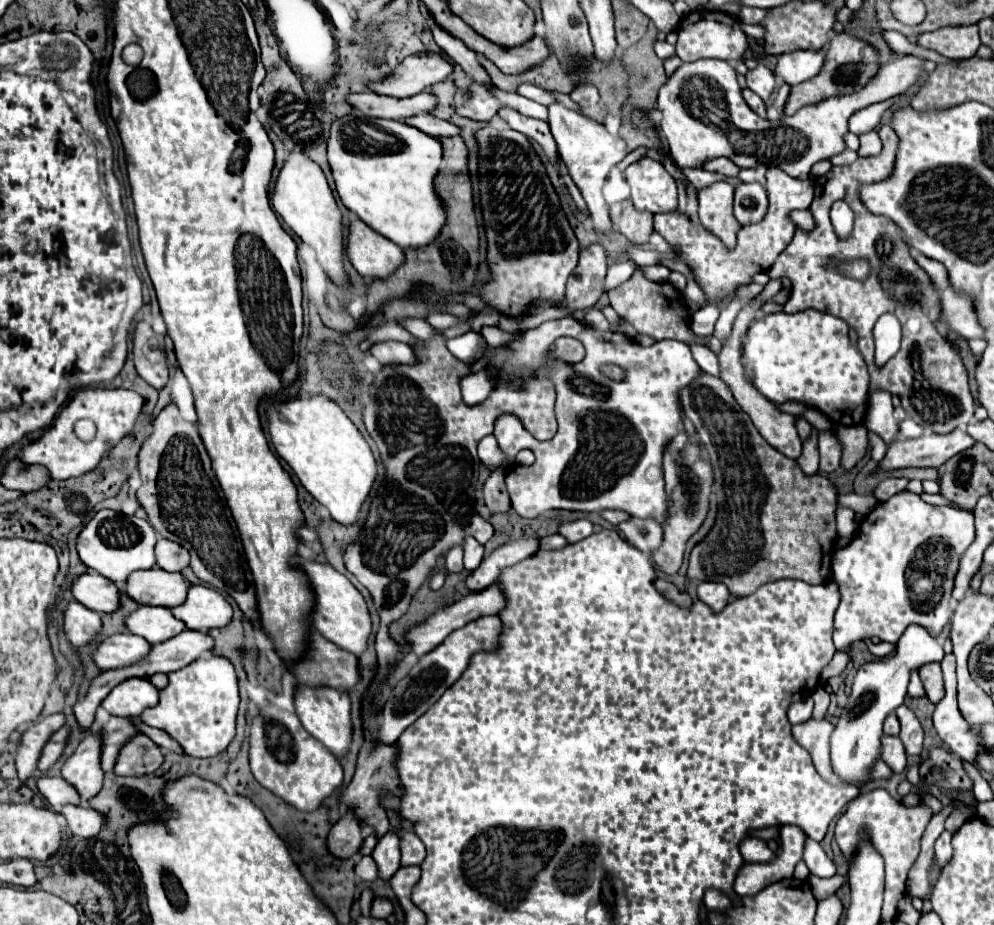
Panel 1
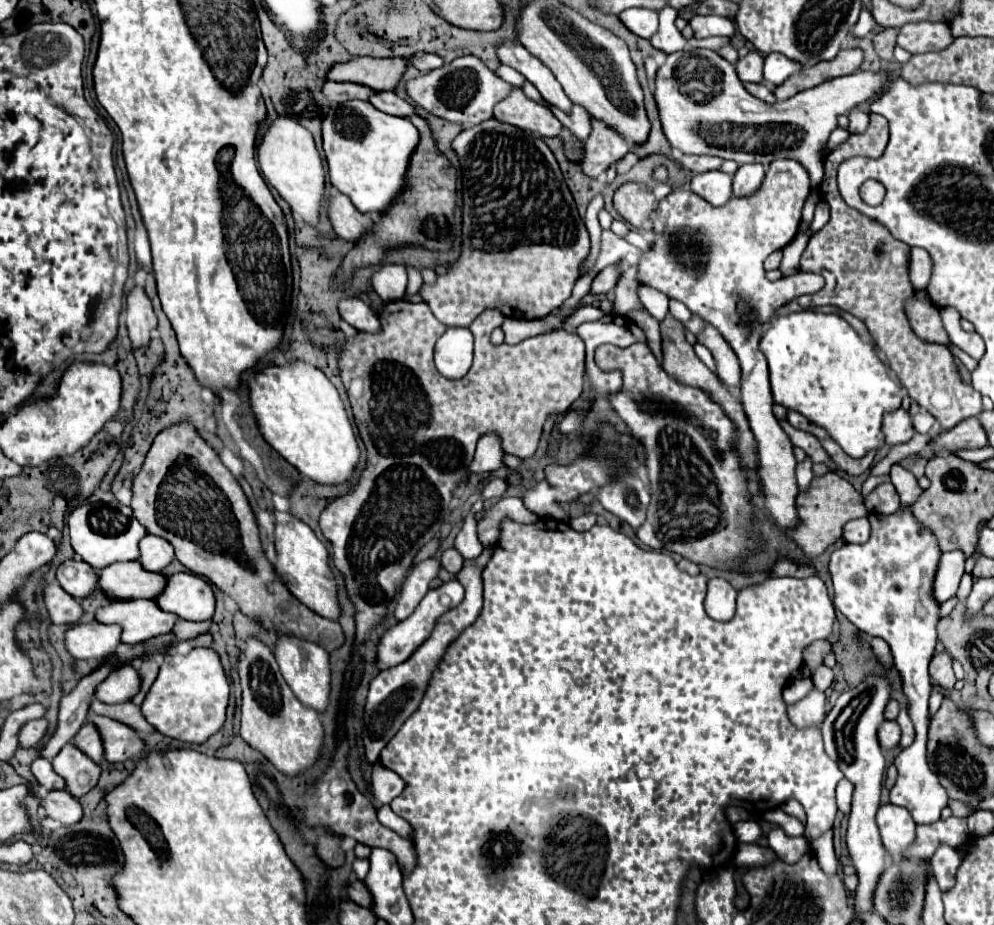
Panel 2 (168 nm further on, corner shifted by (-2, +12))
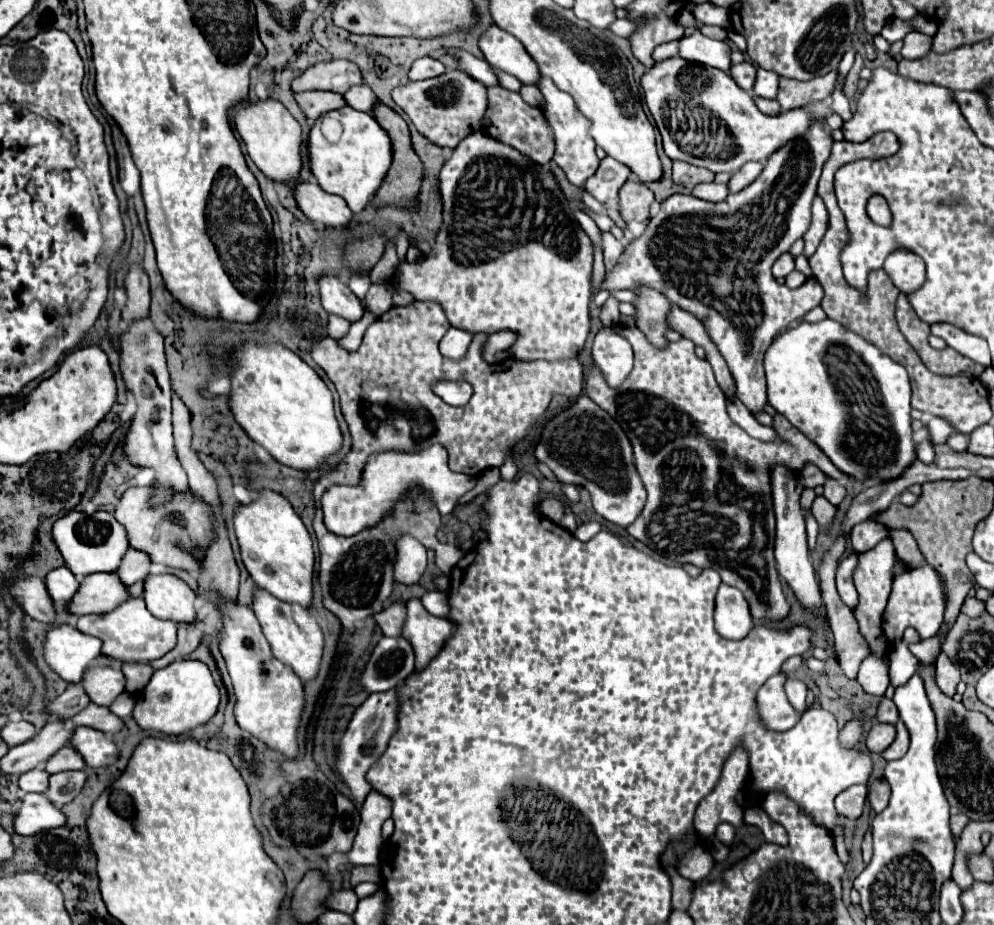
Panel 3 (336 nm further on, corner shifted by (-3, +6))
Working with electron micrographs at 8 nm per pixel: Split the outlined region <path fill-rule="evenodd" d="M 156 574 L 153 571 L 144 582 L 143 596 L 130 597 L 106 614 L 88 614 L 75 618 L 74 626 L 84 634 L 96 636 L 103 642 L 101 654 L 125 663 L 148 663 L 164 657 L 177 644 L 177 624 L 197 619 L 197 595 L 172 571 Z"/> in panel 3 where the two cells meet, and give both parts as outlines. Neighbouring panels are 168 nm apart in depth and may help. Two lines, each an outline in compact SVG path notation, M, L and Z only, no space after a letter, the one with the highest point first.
M153 571L144 582L143 600L153 616L177 624L192 623L197 619L197 595L172 571L156 574Z
M130 597L106 614L88 614L75 618L74 626L84 634L103 642L101 654L125 663L148 663L164 657L177 644L177 625L171 620L153 616L143 597Z

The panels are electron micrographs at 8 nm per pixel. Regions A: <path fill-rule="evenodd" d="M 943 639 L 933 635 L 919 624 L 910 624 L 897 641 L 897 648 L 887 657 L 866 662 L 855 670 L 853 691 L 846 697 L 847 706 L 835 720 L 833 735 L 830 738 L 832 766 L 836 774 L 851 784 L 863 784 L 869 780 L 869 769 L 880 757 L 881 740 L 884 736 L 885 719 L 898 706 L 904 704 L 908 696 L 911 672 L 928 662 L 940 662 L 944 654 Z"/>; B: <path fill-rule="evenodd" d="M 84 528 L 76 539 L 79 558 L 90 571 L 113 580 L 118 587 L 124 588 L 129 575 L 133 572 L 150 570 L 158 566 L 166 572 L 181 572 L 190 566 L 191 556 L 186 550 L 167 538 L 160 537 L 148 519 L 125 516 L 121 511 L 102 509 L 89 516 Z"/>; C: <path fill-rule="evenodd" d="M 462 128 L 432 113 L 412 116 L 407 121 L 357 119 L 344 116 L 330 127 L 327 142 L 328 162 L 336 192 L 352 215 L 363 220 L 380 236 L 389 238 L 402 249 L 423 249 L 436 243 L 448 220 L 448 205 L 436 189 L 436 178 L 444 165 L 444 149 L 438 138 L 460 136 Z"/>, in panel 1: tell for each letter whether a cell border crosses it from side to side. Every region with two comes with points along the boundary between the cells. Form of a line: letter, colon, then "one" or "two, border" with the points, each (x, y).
A: one
B: two, border (160, 537), (154, 545), (157, 565)
C: two, border (406, 123), (414, 125), (437, 139)

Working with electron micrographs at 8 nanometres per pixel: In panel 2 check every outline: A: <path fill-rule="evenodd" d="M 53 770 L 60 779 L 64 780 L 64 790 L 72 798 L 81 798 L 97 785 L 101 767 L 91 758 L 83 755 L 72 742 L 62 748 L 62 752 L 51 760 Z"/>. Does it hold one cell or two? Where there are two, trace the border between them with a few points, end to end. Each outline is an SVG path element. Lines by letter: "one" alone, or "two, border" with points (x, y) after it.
A: one

